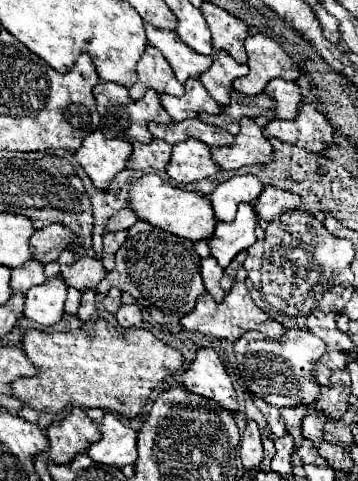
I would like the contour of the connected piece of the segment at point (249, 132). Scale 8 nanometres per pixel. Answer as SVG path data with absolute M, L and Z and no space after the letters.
M244 117L240 121L240 133L234 135L232 145L212 149L212 161L216 161L220 169L226 171L254 163L268 163L270 159L272 159L272 145L268 139L264 139L260 127L250 117Z

